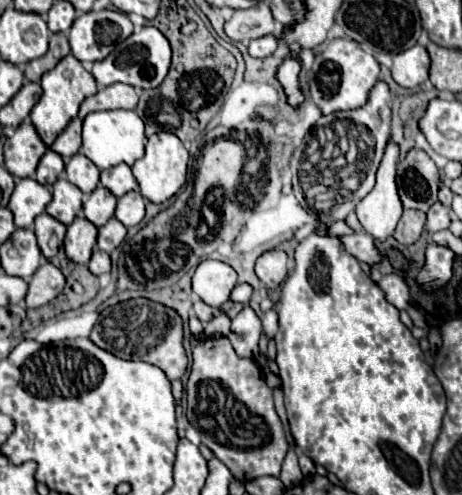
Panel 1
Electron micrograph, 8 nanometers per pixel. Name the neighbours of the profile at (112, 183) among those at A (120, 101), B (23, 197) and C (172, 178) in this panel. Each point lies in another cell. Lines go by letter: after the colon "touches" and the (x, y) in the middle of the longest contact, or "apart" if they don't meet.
A: apart
B: apart
C: touches (134, 178)

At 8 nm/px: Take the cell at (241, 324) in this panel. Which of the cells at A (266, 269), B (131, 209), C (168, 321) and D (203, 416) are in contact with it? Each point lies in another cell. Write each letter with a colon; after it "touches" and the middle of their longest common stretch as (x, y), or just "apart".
A: apart
B: apart
C: apart
D: touches (235, 350)

